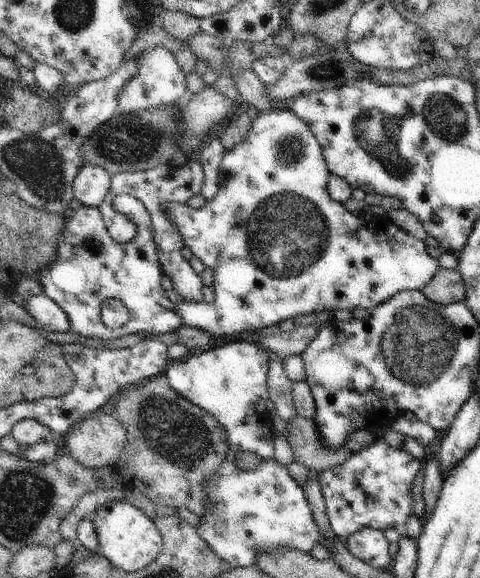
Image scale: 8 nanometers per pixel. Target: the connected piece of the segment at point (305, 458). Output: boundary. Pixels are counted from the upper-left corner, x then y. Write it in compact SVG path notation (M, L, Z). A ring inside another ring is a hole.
M299 414L291 416L285 436L293 451L294 461L309 468L313 477L339 465L352 455L346 446L339 450L325 448L314 418L303 418Z

